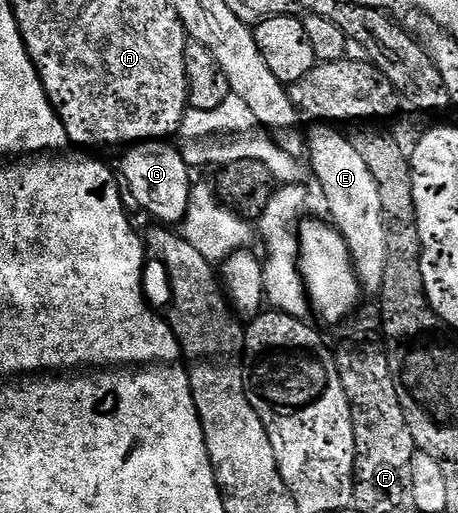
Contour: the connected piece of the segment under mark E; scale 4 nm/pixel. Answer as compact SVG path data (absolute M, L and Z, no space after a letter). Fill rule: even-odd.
M326 123L315 124L311 133L308 133L308 165L313 178L320 183L320 189L326 199L331 222L348 243L350 257L354 261L354 267L358 273L363 290L367 293L379 294L384 281L384 270L387 266L387 243L390 240L388 227L383 213L380 189L368 164L354 147L351 138L334 130L333 126Z

